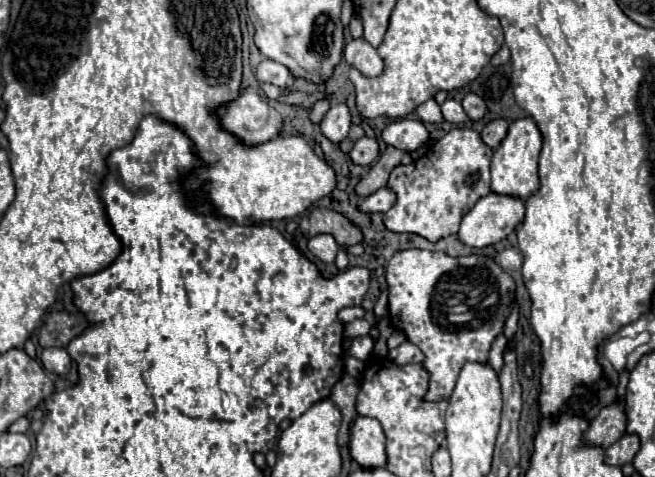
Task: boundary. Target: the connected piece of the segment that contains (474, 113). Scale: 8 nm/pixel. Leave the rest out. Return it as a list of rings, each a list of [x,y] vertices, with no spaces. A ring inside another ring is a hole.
[[[467,93],[467,95],[463,97],[461,105],[463,105],[465,113],[467,113],[473,121],[479,121],[479,119],[485,115],[485,101],[483,101],[479,95],[475,95],[475,93]]]

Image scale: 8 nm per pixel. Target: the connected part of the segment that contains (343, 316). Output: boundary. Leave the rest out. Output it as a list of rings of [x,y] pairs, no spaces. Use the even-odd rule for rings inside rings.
[[[347,307],[347,309],[341,309],[339,311],[339,319],[343,321],[343,323],[351,323],[351,321],[355,321],[355,319],[359,319],[359,317],[365,317],[365,309],[363,307]]]

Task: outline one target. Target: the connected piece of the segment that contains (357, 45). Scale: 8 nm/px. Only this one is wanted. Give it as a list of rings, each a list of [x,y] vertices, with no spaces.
[[[353,39],[345,45],[345,61],[357,67],[365,77],[383,75],[383,59],[377,49],[373,49],[365,39]]]

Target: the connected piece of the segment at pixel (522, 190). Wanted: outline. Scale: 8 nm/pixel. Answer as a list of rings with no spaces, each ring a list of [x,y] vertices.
[[[531,117],[515,119],[509,125],[507,137],[501,141],[499,149],[495,149],[493,159],[491,159],[491,191],[527,199],[539,187],[537,159],[541,153],[541,143],[543,143],[541,131]]]

